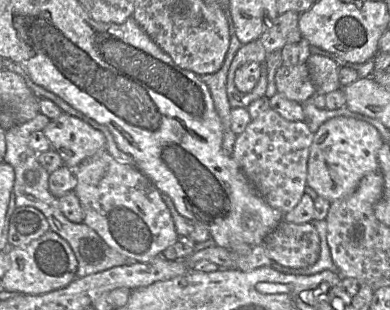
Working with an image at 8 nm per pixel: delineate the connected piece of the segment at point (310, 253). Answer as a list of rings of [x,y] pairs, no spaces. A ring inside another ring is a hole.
[[[283,220],[266,236],[262,245],[266,255],[273,262],[288,268],[310,267],[316,263],[320,255],[320,238],[312,222],[295,224]]]

